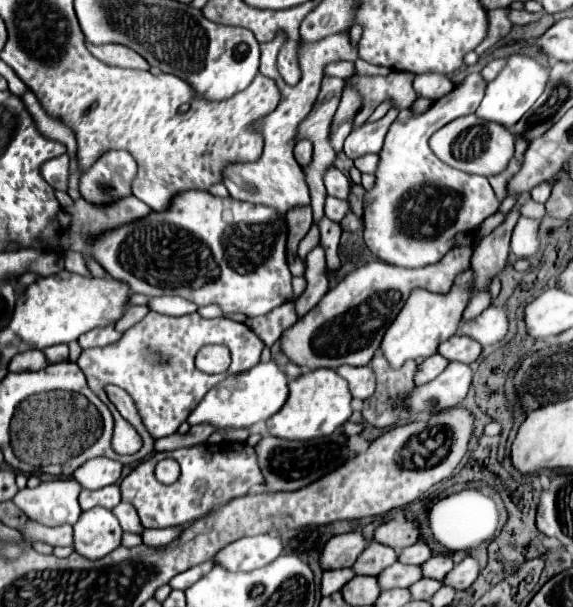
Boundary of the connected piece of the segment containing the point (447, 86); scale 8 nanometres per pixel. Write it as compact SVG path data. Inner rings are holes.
M437 72L415 74L413 84L415 84L413 88L417 90L417 94L425 96L429 100L439 100L439 98L443 98L453 88L453 82L449 80L449 76L437 74Z

